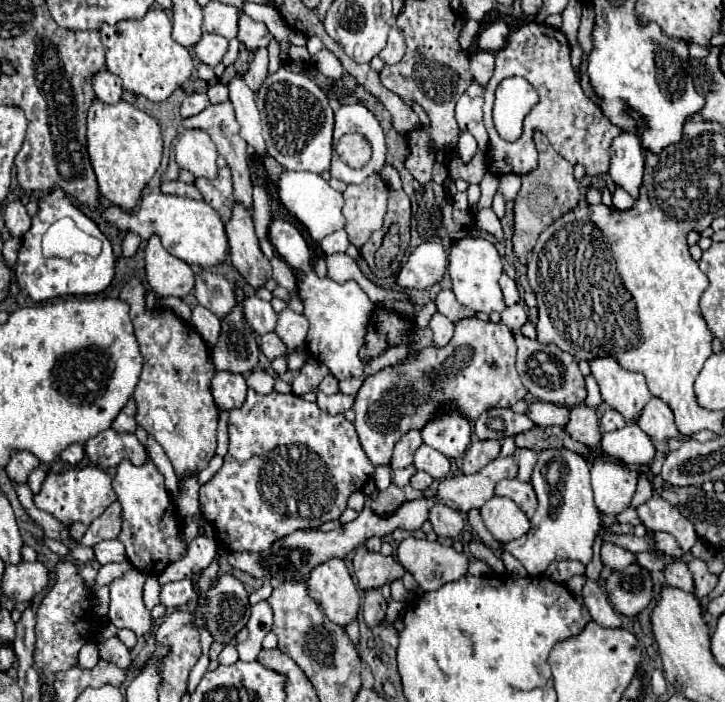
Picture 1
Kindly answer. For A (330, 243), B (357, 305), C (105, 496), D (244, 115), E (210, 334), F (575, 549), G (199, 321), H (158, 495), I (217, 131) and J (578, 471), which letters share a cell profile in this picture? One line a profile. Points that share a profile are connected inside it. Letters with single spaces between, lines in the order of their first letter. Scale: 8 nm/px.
A
B
C
D
E G
F J
H
I

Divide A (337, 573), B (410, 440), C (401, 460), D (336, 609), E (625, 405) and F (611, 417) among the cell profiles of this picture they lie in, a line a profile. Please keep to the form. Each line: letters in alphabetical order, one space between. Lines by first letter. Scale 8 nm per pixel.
A D
B C
E
F

